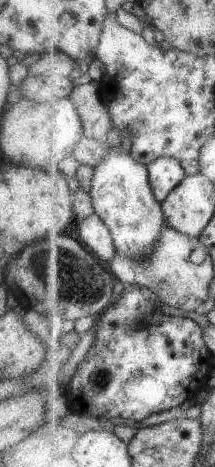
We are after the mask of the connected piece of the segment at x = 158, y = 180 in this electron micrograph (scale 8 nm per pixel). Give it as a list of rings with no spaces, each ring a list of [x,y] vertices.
[[[162,156],[147,165],[152,192],[160,203],[167,200],[172,190],[186,178],[183,165],[173,157]]]

